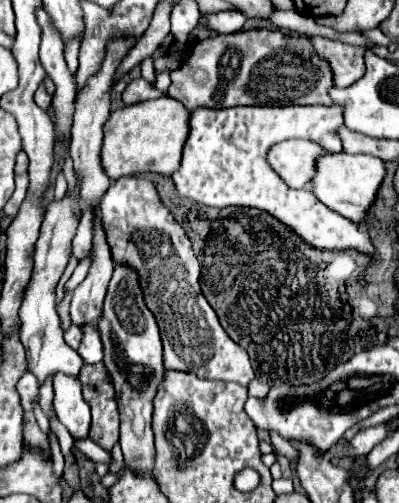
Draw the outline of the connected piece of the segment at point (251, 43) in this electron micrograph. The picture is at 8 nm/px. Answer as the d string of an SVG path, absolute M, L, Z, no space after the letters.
M254 28L236 34L220 34L212 40L196 42L192 54L180 64L178 70L170 74L172 84L168 94L184 104L184 108L194 110L198 106L206 108L228 108L228 106L330 106L328 88L332 86L330 66L318 58L306 36L284 34L280 30Z

